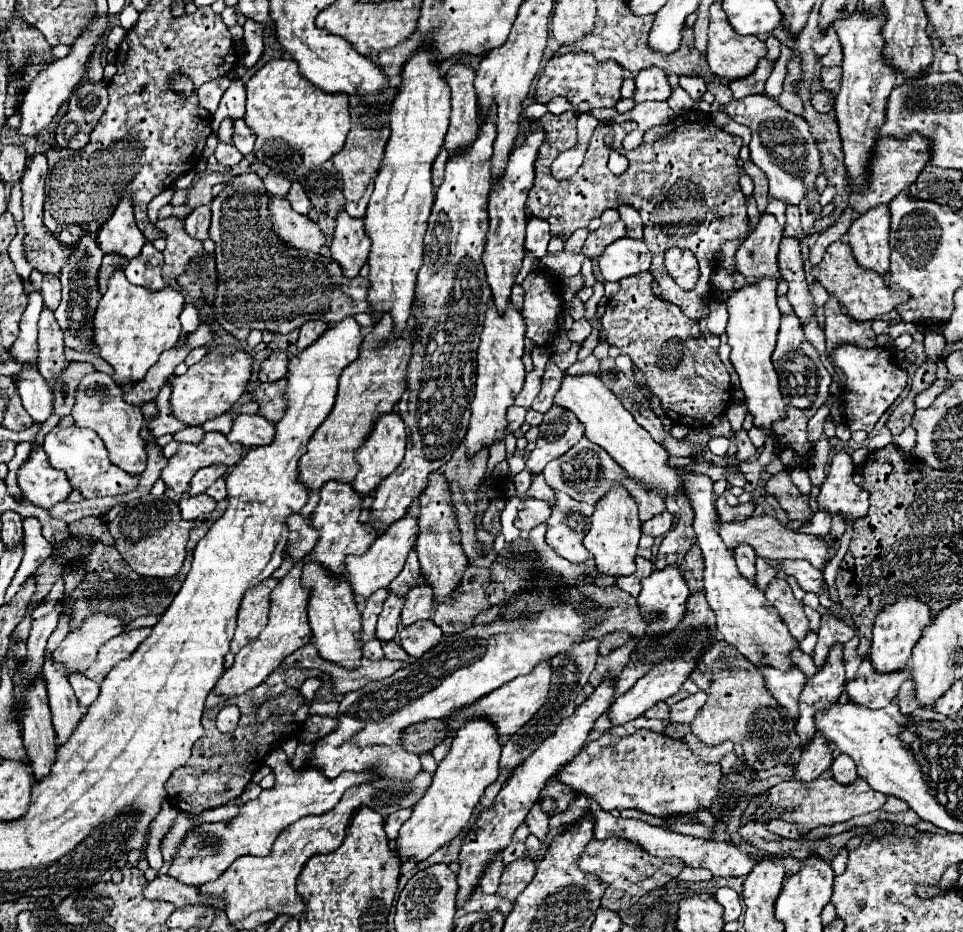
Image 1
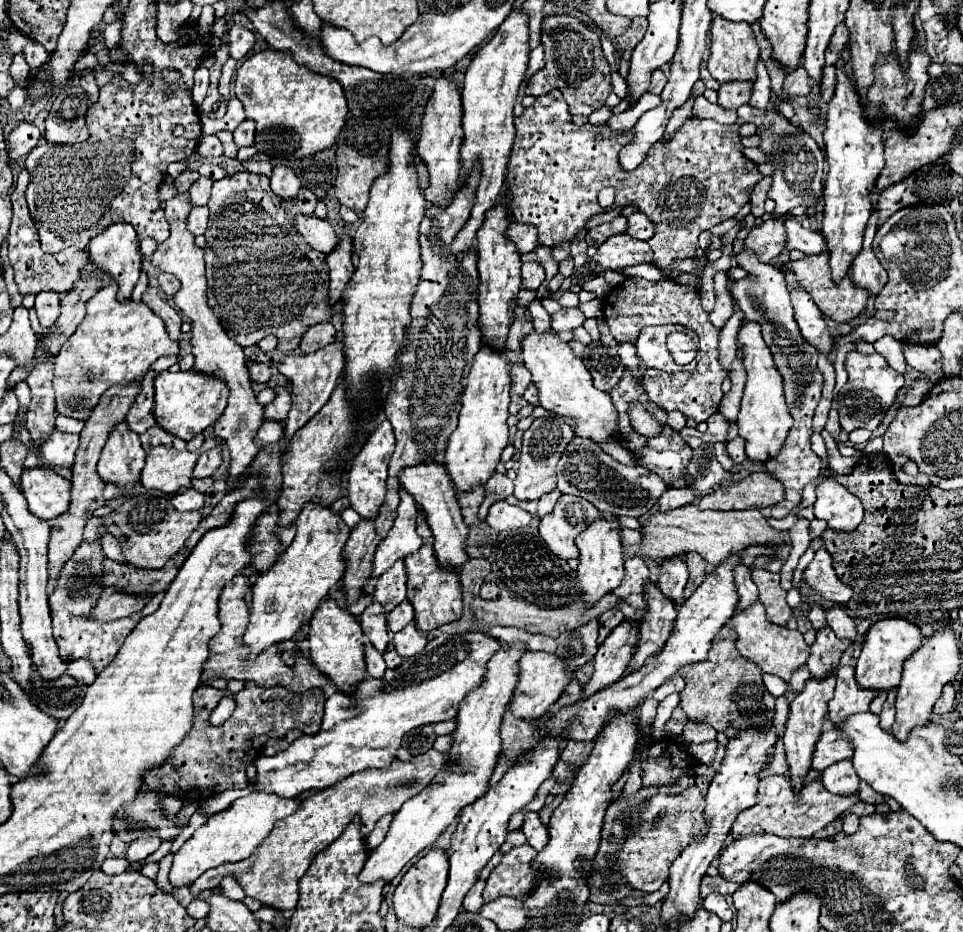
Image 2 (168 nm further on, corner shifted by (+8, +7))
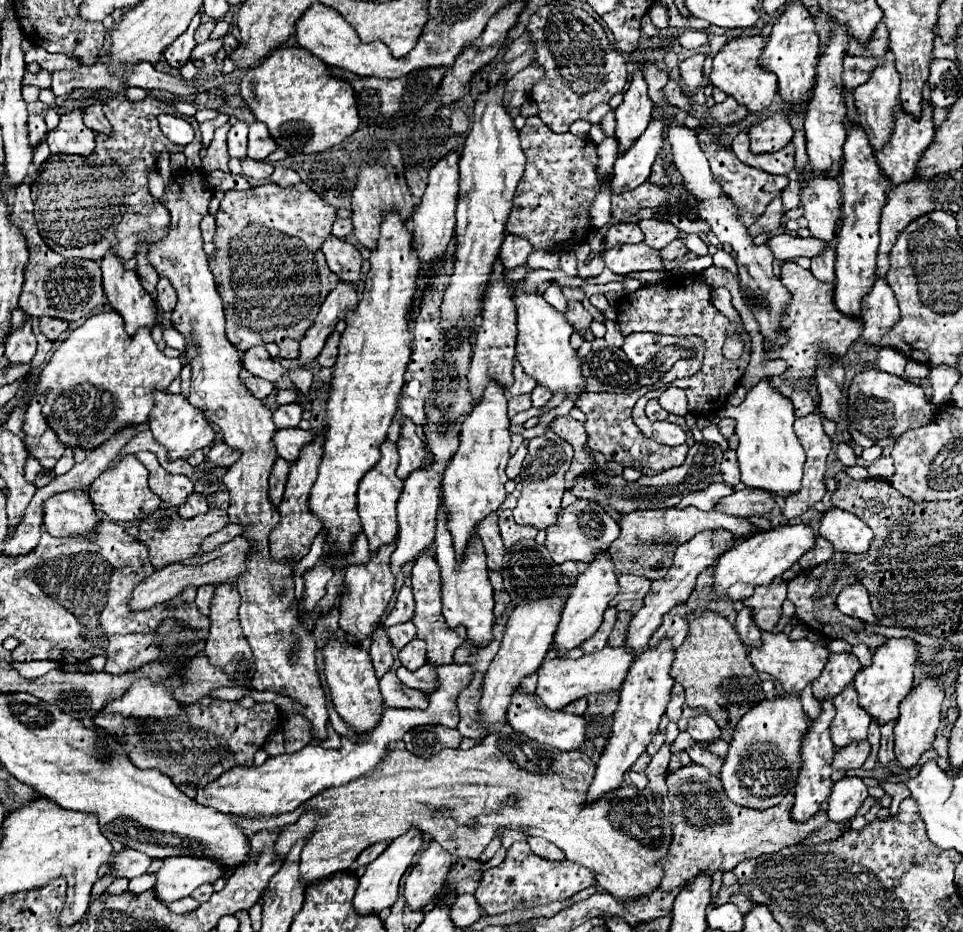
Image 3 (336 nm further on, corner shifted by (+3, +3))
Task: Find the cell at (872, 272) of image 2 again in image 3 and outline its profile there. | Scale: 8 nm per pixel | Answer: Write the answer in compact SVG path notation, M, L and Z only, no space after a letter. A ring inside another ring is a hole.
M876 277L872 289L862 299L862 341L880 347L880 337L900 319L894 291L888 287L886 277Z

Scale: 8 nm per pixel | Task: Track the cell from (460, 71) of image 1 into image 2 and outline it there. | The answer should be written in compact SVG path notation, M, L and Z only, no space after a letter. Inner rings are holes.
M445 77L435 81L435 91L425 107L423 115L423 127L421 127L421 139L417 143L417 155L423 159L423 163L429 169L429 187L423 191L423 197L429 205L447 207L453 199L453 193L459 187L459 175L461 175L461 159L459 149L463 143L463 131L461 131L461 95L457 91L457 85Z

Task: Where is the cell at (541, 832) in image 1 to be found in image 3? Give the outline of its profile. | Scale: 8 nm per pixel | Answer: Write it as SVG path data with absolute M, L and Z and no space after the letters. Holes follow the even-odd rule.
M528 839L528 843L530 843L530 849L544 859L552 859L552 861L564 859L564 851L560 851L560 847L556 847L554 843L548 843L546 839Z

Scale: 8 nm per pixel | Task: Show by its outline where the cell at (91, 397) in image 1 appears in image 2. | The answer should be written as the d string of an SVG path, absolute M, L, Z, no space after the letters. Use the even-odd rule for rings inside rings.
M121 423L111 431L107 445L101 451L97 463L97 473L105 483L115 483L121 493L119 497L129 497L133 487L139 483L141 469L145 465L145 451L139 443L139 435Z

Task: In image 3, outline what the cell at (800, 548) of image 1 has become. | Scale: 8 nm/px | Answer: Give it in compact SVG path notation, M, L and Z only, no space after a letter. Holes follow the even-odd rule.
M686 507L686 509L650 509L650 511L634 511L628 515L622 515L620 519L620 537L610 545L610 557L616 565L618 573L634 573L634 575L644 575L648 579L660 579L668 573L672 565L672 557L678 545L686 543L700 531L730 531L736 539L738 537L748 537L752 533L760 533L762 529L750 523L748 519L742 517L732 517L724 515L720 511L700 511L696 507Z

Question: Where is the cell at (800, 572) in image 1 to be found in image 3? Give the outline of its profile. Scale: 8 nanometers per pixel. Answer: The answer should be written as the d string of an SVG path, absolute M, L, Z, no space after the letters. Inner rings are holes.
M854 583L848 585L840 591L840 595L836 597L836 607L850 617L858 617L870 623L878 623L872 615L870 609L870 601L868 601L868 591L862 587L862 583Z

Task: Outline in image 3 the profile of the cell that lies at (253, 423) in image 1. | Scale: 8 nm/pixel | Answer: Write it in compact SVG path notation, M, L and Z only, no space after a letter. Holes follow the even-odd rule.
M290 427L290 429L278 429L274 435L274 445L278 451L278 457L286 461L298 459L300 447L310 443L314 437L312 431L302 431L300 427Z

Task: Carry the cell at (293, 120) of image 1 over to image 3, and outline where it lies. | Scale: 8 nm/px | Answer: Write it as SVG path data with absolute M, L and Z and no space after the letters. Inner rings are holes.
M302 47L276 49L262 65L248 69L240 93L256 121L266 123L276 145L290 155L326 151L352 135L360 123L350 83L332 77L326 65Z

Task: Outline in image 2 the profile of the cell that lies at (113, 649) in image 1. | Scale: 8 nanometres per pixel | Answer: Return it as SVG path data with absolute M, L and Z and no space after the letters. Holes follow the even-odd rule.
M99 525L97 541L81 541L81 545L75 549L71 559L63 565L63 569L57 575L57 587L49 595L49 609L53 619L53 637L59 647L59 657L63 661L71 659L89 659L95 665L95 671L101 673L117 655L121 649L125 637L133 631L137 621L143 617L141 613L135 613L131 617L125 617L121 621L91 621L83 615L83 595L87 591L99 591L99 583L103 583L103 559L105 553L101 549L101 537L107 533L105 525Z

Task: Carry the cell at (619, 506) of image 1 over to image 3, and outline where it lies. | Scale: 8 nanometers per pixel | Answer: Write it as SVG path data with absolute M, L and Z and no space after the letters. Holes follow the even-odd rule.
M602 551L578 575L578 579L576 579L572 591L570 591L570 597L566 599L562 619L560 619L558 629L554 633L554 643L552 645L558 647L558 649L572 649L572 647L578 647L582 641L586 641L588 637L592 637L602 623L602 615L608 609L608 603L618 595L618 589L620 587L618 587L616 567L610 559L608 551Z

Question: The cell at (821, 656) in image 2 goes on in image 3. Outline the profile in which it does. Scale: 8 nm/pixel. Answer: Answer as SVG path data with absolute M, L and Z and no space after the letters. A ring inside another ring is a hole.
M830 653L828 663L818 679L812 681L812 691L818 701L836 697L848 683L852 683L860 661L854 653Z

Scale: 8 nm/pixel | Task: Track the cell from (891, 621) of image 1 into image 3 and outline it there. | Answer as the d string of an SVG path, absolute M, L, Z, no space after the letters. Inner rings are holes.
M900 637L900 639L886 639L884 647L878 647L872 657L872 665L862 667L856 677L854 677L854 687L860 697L860 705L874 717L878 723L888 723L892 719L898 719L900 715L900 701L908 695L912 689L912 679L914 679L914 667L916 667L918 655L916 655L916 641L910 637Z

